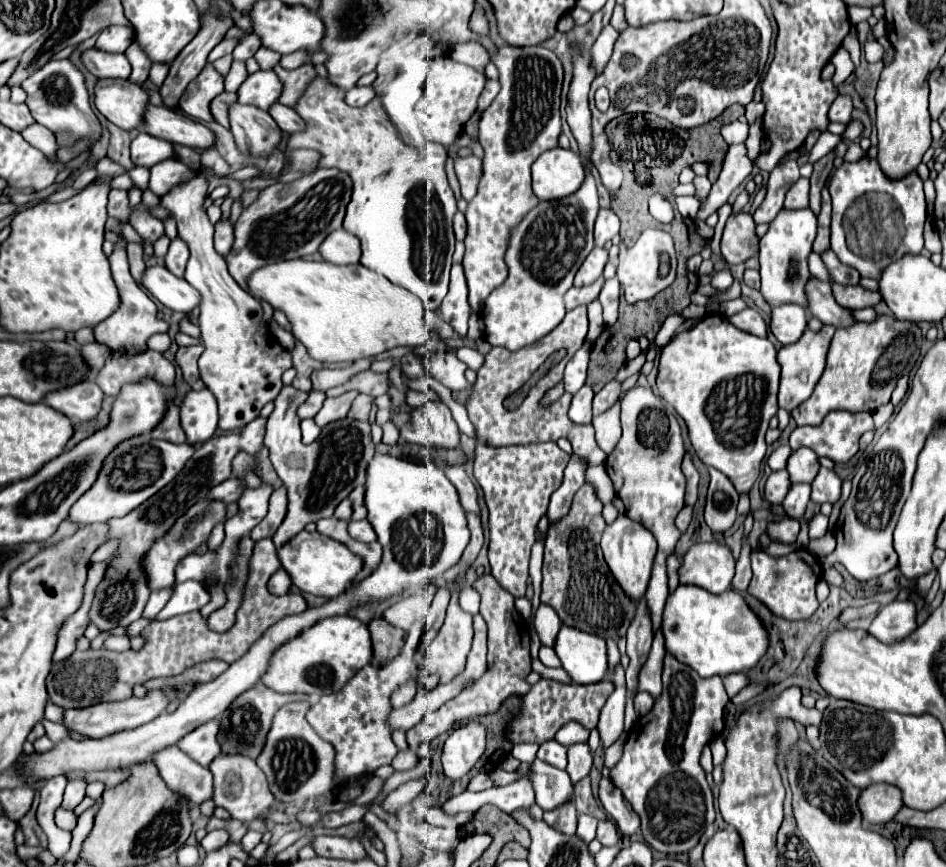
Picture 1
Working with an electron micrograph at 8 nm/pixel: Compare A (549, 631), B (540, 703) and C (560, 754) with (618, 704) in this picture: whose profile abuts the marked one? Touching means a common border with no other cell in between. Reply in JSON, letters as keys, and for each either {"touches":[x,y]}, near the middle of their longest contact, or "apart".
{"A":"apart","B":{"touches":[606,699]},"C":"apart"}

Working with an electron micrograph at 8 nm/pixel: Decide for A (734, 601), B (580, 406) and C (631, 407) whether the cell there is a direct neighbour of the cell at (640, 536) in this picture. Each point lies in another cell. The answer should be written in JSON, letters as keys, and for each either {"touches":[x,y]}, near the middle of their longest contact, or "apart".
{"A":"apart","B":"apart","C":{"touches":[656,548]}}

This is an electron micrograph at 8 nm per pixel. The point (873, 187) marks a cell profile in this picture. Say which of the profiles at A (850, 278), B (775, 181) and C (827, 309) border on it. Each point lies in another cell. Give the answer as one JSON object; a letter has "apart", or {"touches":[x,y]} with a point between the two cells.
{"A":{"touches":[844,263]},"B":"apart","C":"apart"}

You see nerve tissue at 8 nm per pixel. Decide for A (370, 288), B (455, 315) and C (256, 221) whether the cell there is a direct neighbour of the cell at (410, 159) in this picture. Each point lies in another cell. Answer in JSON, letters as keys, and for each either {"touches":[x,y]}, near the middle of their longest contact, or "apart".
{"A":{"touches":[393,282]},"B":{"touches":[447,288]},"C":{"touches":[351,188]}}

